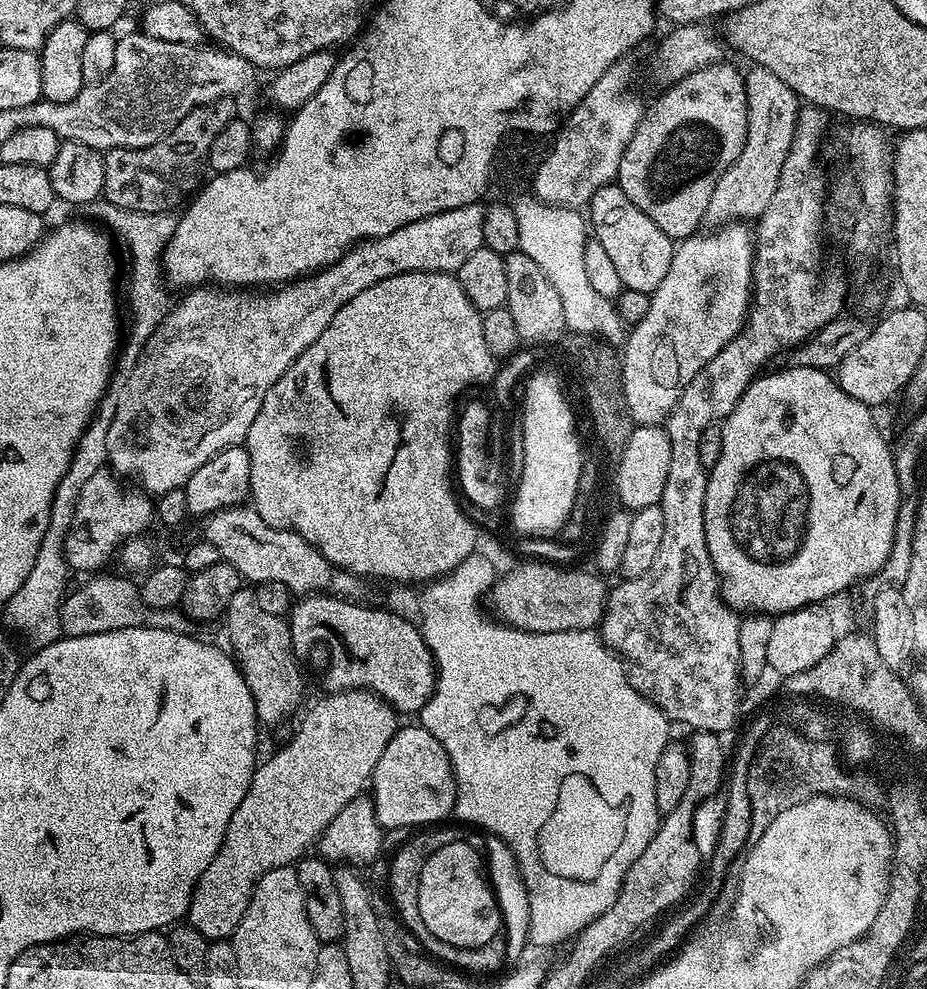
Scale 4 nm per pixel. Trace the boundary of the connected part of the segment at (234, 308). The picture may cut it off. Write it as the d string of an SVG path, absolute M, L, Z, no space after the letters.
M480 202L458 206L454 210L446 210L442 214L434 214L430 218L410 222L406 226L394 230L394 234L386 234L377 240L362 240L353 248L348 249L342 259L334 262L330 267L321 268L320 271L314 272L310 276L293 280L283 286L273 287L271 290L257 291L260 292L257 296L252 293L255 292L252 290L225 290L220 286L197 286L185 291L181 295L184 297L173 303L170 314L166 314L166 318L162 318L162 322L154 330L154 334L150 334L150 338L138 358L138 366L134 366L130 378L126 378L126 387L122 390L122 398L118 398L118 411L114 413L114 422L110 422L110 434L106 434L106 450L108 451L108 464L111 471L117 477L129 476L130 479L137 480L141 484L137 485L148 494L159 494L166 490L183 488L190 478L190 474L194 470L198 470L198 466L202 466L202 462L214 458L214 454L218 454L222 450L243 445L247 441L250 426L258 414L258 409L262 406L262 398L266 398L266 394L270 391L270 386L274 386L274 382L278 382L278 378L282 378L282 374L286 374L286 370L290 370L292 363L318 338L318 334L322 334L322 330L326 330L326 326L330 326L330 318L334 318L334 314L338 314L338 310L342 310L342 306L346 306L346 302L350 302L350 298L354 298L354 294L362 294L362 290L374 286L374 282L382 282L386 278L394 278L398 274L410 274L411 272L454 274L460 269L462 262L466 262L466 258L470 258L470 254L474 254L474 250L483 248L484 209L485 205Z

